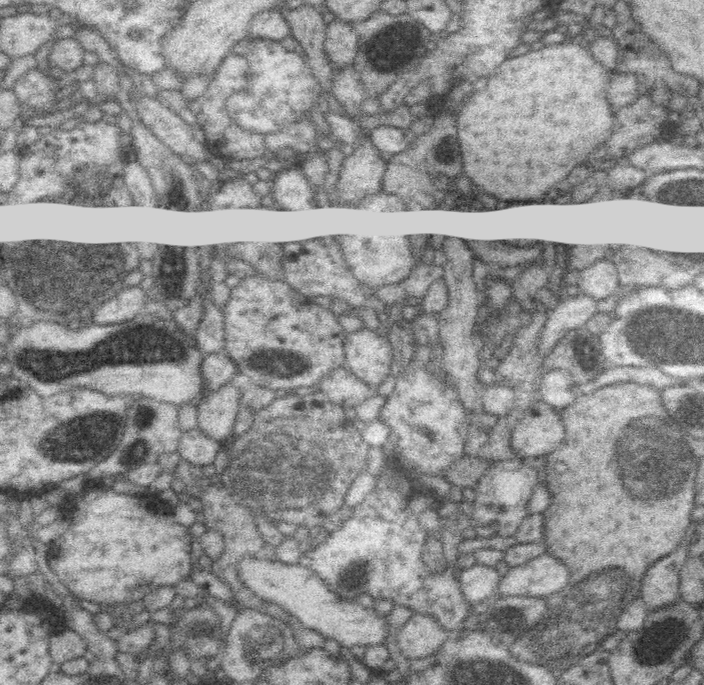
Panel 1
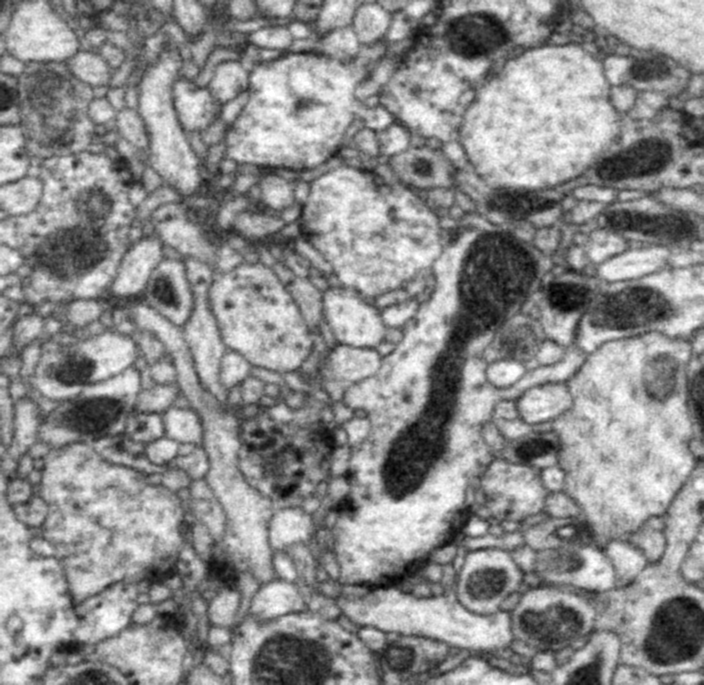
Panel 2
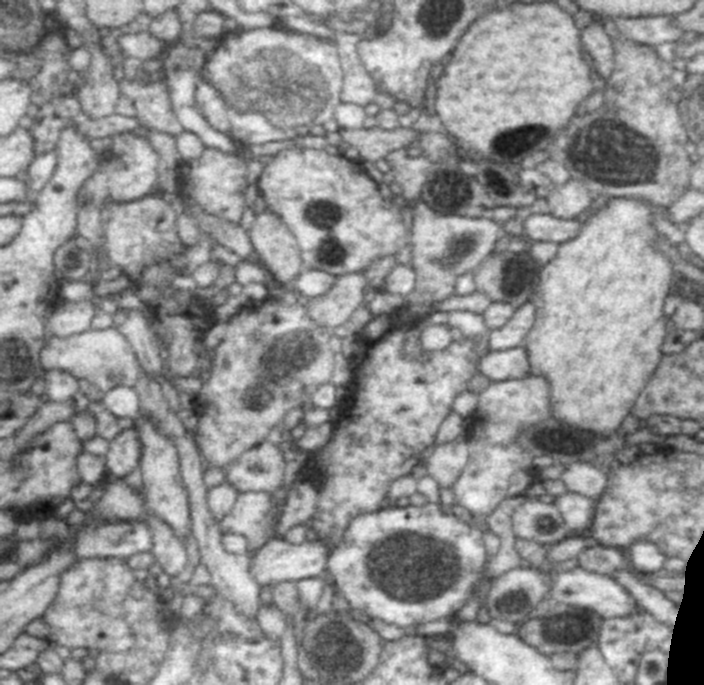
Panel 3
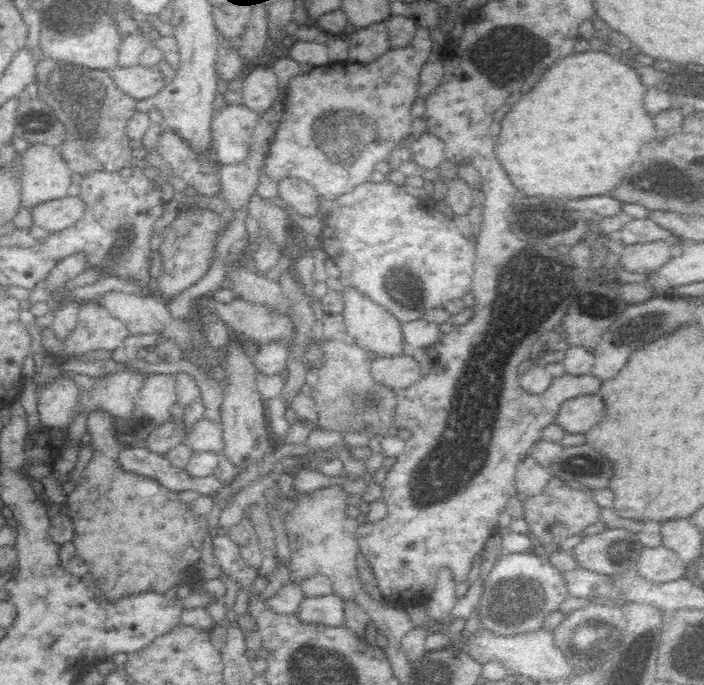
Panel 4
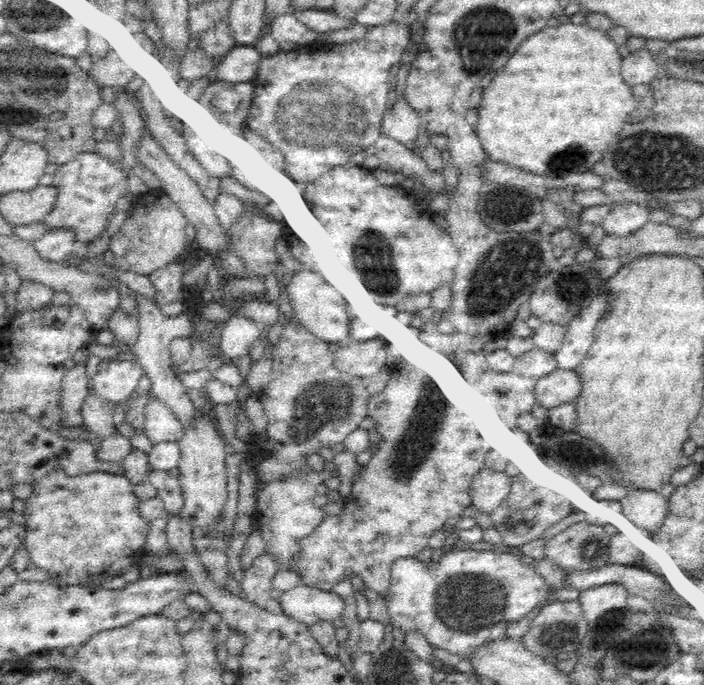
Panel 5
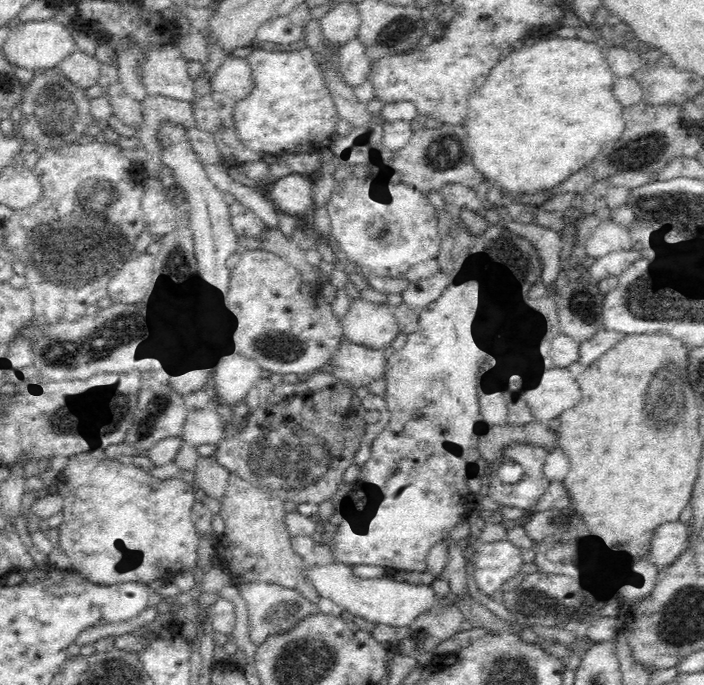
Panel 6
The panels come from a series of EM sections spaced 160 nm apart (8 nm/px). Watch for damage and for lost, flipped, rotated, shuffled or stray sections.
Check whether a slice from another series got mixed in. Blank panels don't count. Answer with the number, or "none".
none

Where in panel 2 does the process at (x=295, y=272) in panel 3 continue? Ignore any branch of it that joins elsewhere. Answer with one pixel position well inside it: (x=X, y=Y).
(x=356, y=325)

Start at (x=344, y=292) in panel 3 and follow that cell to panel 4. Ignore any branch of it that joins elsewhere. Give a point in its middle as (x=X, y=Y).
(x=400, y=371)

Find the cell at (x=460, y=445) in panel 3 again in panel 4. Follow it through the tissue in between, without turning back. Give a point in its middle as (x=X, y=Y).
(x=530, y=479)

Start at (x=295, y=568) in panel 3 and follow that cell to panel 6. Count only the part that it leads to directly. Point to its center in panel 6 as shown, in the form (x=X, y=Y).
(x=272, y=609)

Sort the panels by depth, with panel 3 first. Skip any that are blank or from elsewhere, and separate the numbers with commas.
3, 5, 4, 2, 6, 1

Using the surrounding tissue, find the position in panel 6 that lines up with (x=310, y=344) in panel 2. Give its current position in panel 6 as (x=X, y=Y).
(x=319, y=337)

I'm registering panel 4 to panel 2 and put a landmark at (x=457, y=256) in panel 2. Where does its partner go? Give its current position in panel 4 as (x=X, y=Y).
(x=490, y=270)

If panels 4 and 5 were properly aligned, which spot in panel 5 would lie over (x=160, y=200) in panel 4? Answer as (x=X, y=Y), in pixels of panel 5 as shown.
(x=122, y=191)

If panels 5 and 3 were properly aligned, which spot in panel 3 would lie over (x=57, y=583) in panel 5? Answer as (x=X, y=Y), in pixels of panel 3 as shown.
(x=8, y=520)

